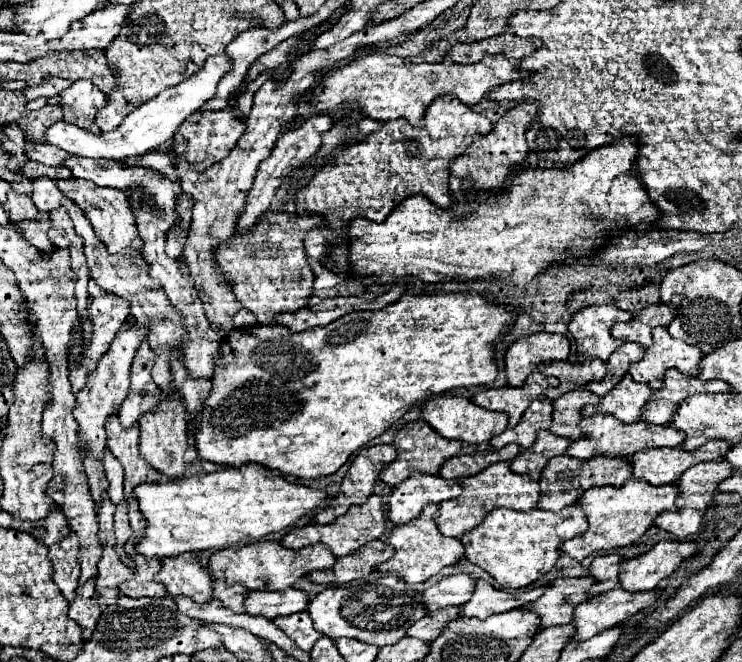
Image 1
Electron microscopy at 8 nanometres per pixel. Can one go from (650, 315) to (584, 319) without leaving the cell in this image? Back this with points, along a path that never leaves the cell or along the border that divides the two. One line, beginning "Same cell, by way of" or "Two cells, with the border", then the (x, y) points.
Two cells, with the border (624, 343), (622, 340), (613, 338), (613, 336), (611, 336), (610, 329), (616, 323), (625, 323), (631, 321), (632, 315)

